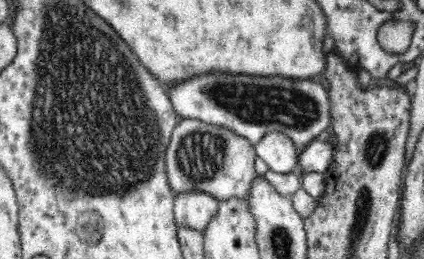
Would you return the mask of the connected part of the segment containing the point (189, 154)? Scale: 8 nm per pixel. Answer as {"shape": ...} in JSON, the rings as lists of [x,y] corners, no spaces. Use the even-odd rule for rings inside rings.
{"shape":[[[184,118],[172,131],[165,154],[166,176],[174,196],[180,193],[202,192],[226,202],[232,197],[247,197],[256,173],[255,146],[230,129],[200,120]]]}

